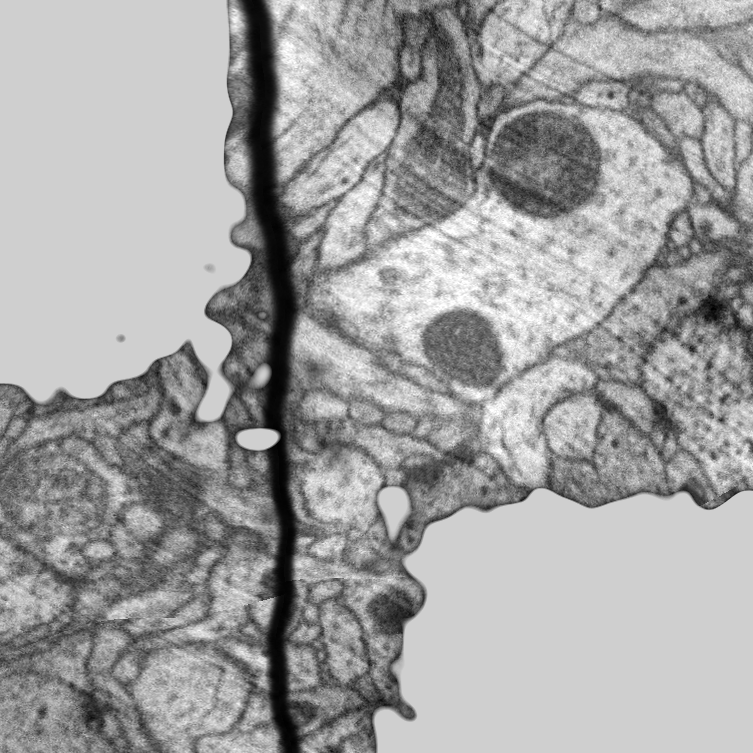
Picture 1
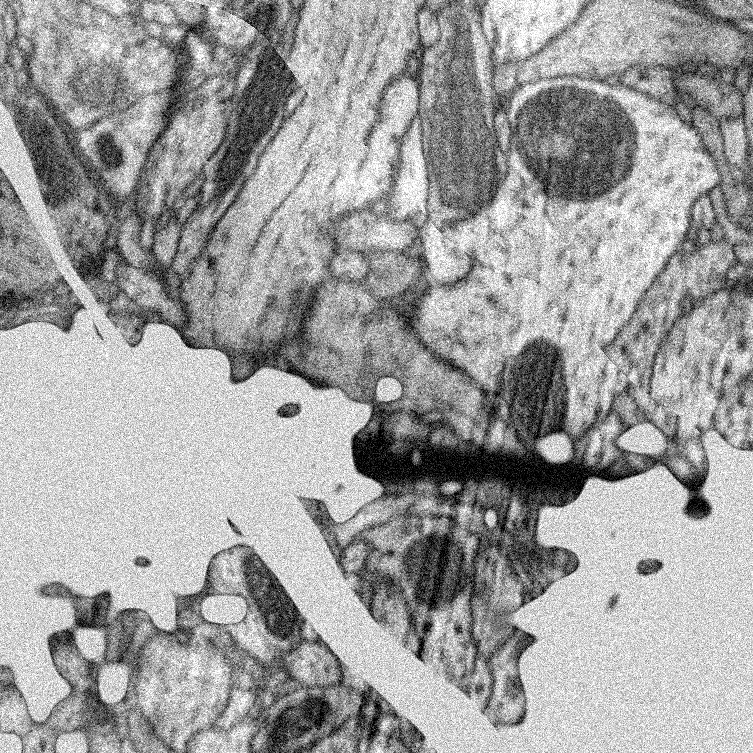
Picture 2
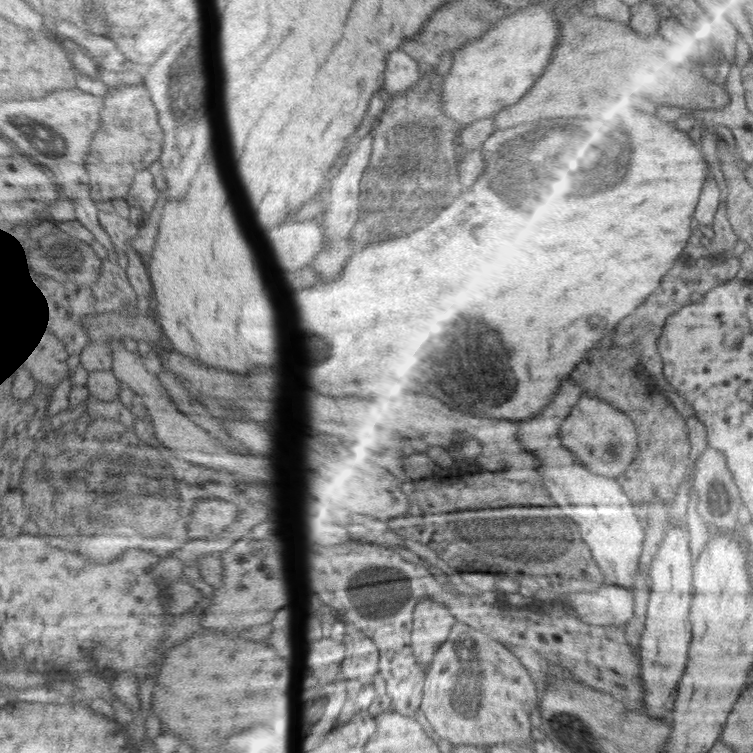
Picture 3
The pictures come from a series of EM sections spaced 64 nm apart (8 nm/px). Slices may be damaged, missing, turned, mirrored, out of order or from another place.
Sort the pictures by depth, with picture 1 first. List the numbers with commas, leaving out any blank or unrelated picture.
1, 2, 3

